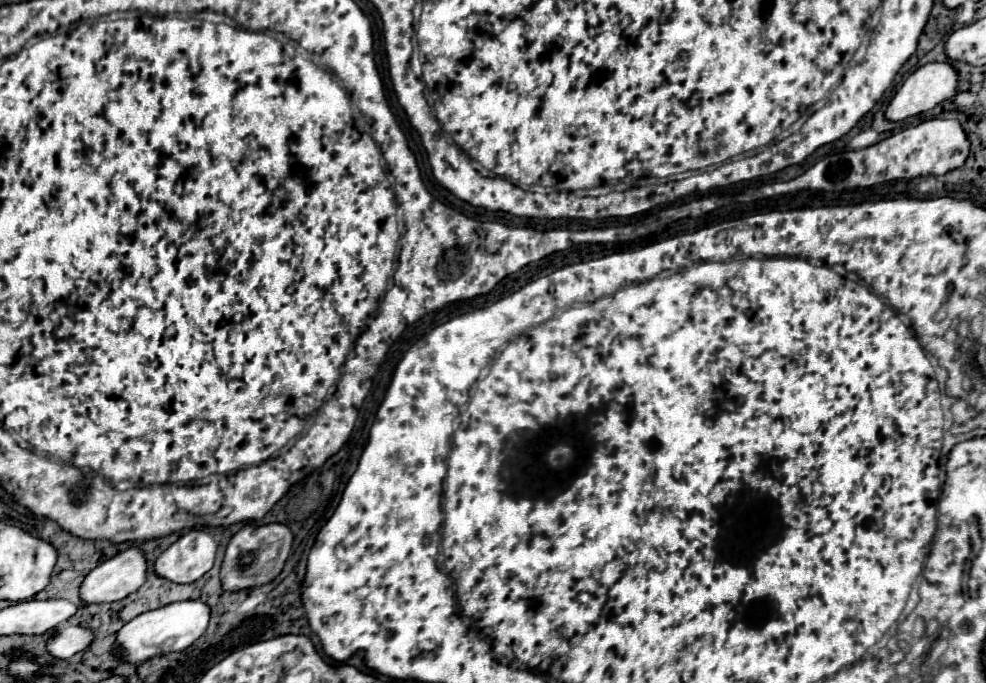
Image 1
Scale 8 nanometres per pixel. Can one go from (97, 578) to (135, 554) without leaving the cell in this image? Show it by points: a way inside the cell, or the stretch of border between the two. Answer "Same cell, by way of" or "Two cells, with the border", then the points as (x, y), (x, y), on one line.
Same cell, by way of (116, 564)

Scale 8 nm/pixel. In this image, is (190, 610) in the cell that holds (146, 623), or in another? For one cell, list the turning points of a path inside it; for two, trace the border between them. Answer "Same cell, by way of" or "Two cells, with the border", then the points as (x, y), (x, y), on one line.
Same cell, by way of (168, 622)

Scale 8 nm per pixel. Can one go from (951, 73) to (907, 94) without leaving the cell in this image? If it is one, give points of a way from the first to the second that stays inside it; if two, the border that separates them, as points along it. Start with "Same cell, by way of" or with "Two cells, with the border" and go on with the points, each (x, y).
Same cell, by way of (929, 87)

